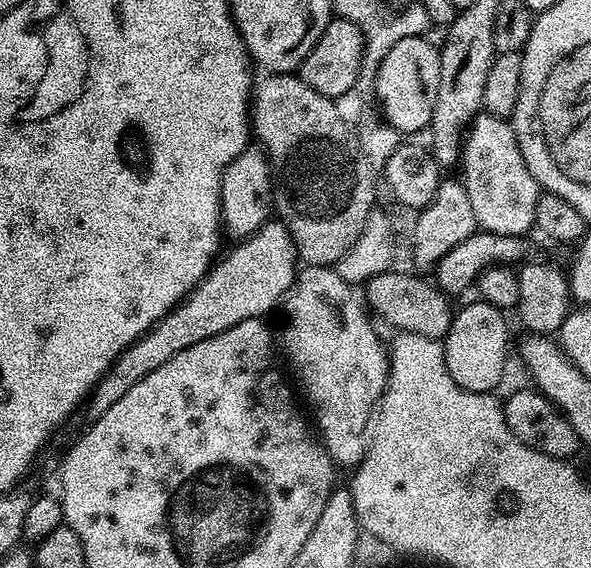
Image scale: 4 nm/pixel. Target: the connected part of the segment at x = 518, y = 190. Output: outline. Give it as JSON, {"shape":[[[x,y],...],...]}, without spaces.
{"shape":[[[485,112],[473,118],[462,141],[458,169],[464,172],[462,180],[466,195],[470,195],[474,219],[483,232],[511,237],[524,237],[533,232],[534,207],[538,207],[542,190],[534,175],[530,175],[518,139],[505,118]]]}

